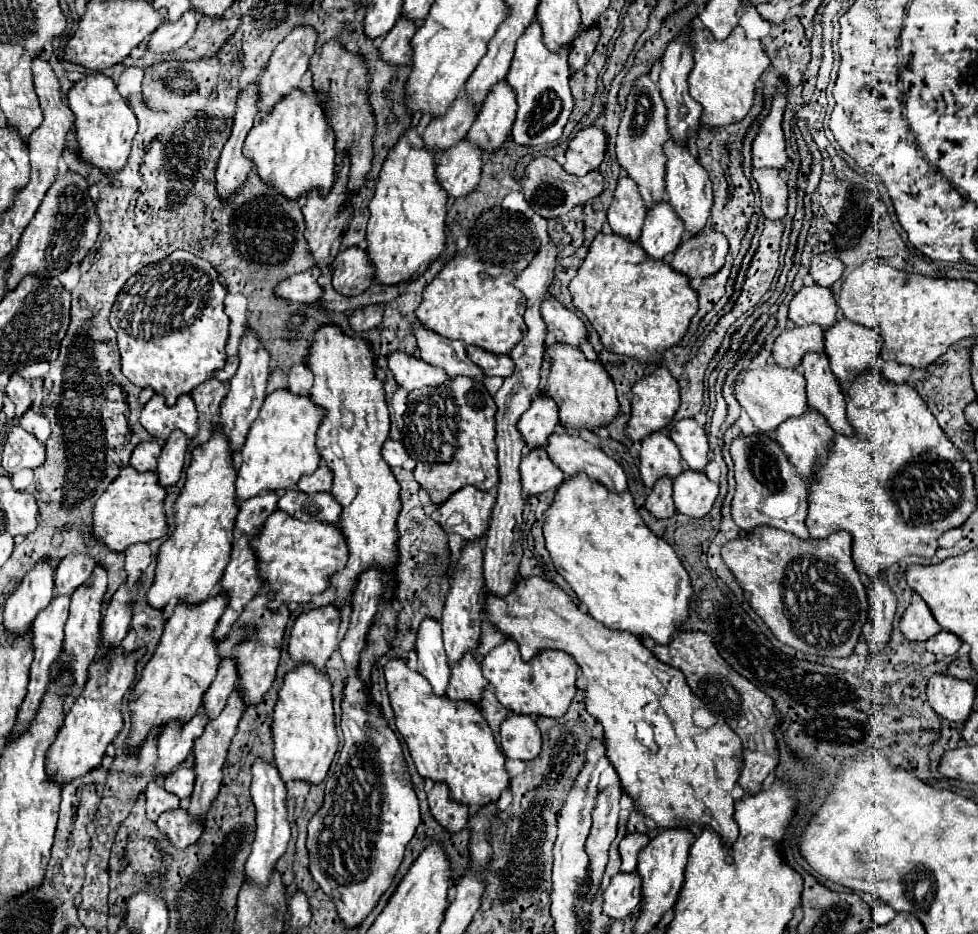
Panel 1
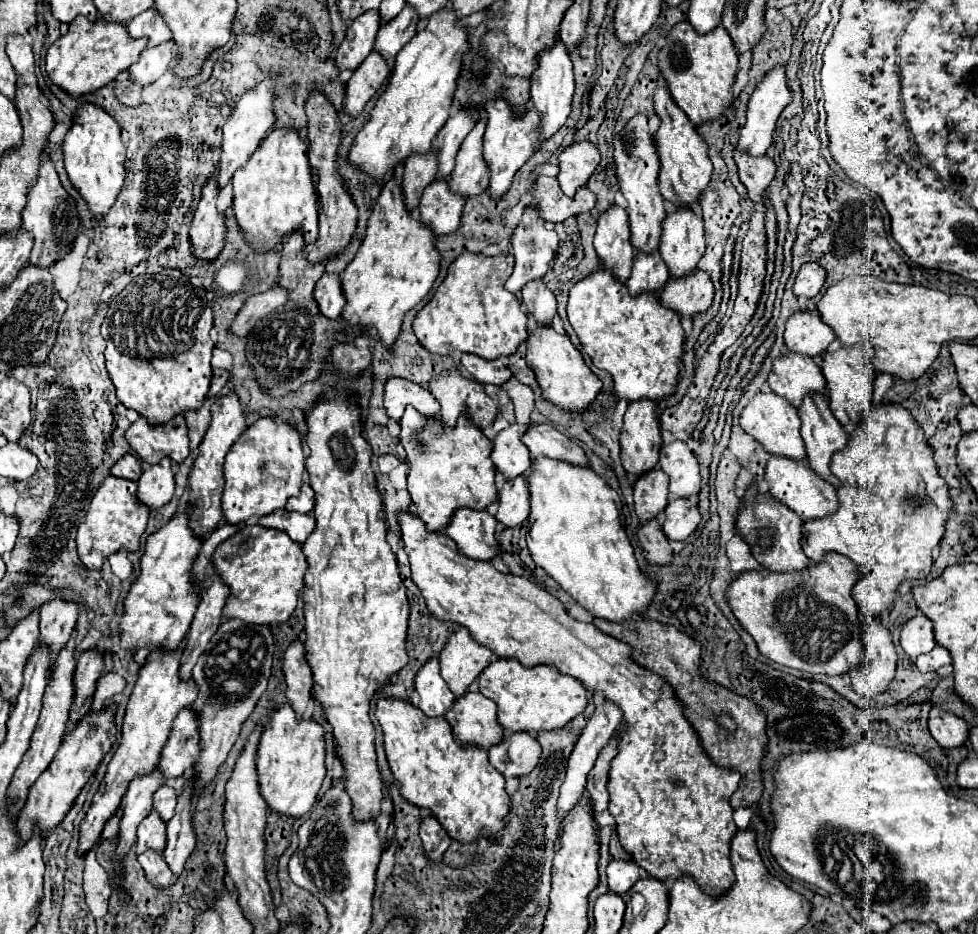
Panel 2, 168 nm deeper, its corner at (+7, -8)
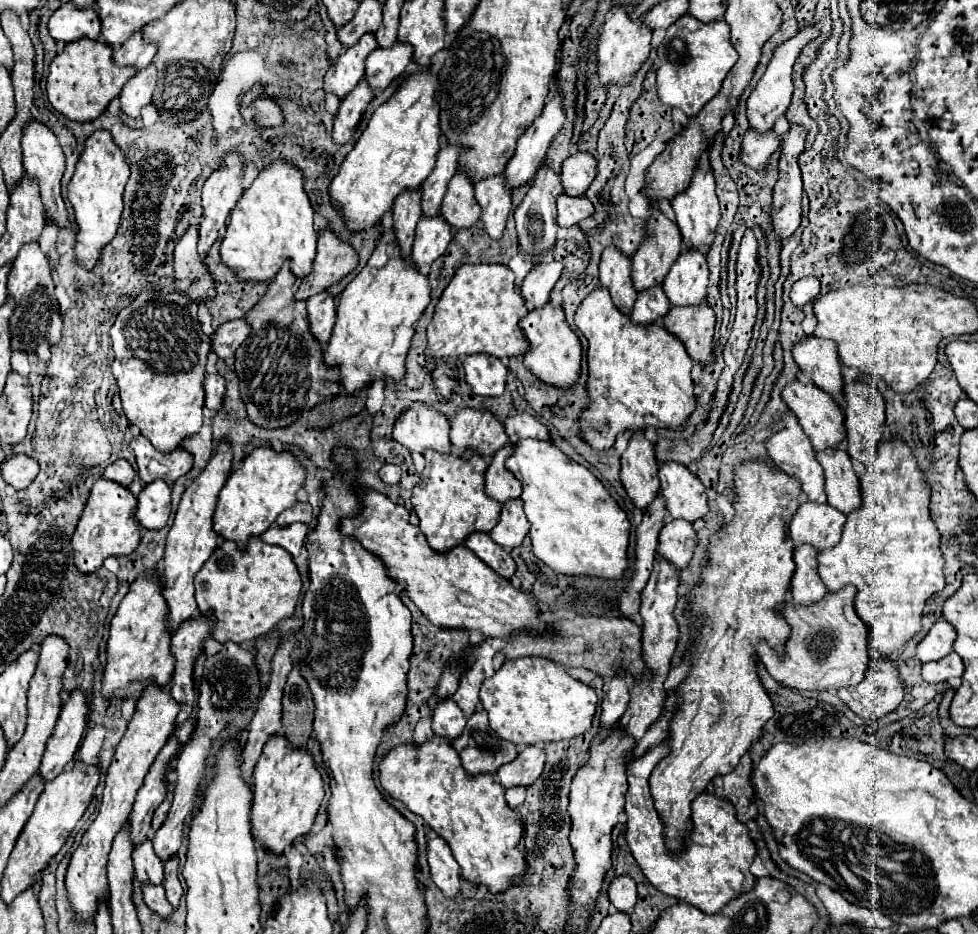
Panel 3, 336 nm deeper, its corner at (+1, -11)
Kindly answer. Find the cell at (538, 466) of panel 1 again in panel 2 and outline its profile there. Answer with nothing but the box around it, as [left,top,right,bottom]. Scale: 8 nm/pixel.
[496,476,530,528]

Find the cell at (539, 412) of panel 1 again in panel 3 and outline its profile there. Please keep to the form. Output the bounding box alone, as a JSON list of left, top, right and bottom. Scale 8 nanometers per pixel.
[486,443,522,503]

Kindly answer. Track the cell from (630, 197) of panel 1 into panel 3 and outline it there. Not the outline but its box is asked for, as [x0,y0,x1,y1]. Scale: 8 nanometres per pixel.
[600,247,636,313]

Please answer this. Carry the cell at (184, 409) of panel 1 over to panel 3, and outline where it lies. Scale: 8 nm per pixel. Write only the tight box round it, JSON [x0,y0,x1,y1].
[130,435,192,483]

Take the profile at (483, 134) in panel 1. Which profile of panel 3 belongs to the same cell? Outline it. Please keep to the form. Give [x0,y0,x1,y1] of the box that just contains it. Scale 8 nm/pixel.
[440,171,480,229]

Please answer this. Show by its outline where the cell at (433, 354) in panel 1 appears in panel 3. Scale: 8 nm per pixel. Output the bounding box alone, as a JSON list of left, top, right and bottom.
[450,407,508,457]

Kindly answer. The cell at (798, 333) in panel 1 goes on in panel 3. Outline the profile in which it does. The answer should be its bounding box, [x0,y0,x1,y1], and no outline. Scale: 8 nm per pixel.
[782,379,846,451]

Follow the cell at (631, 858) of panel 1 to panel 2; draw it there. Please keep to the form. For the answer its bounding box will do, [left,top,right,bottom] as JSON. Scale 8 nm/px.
[608,860,640,894]

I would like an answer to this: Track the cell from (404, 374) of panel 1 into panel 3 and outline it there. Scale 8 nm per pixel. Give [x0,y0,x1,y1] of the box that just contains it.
[392,401,450,453]

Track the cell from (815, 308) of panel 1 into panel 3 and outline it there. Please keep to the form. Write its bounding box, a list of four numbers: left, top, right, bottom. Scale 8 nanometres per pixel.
[792,335,842,397]

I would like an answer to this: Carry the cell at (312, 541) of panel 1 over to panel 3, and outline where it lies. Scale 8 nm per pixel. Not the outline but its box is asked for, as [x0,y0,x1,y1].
[194,537,302,643]

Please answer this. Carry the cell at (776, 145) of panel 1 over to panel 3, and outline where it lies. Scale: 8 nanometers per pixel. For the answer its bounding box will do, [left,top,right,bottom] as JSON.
[746,25,818,135]

